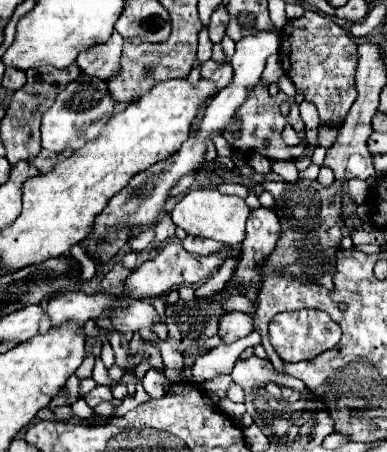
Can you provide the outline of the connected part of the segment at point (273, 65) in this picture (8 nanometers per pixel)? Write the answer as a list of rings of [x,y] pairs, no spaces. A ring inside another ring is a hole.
[[[279,54],[269,56],[262,73],[262,79],[271,84],[276,83],[282,75],[284,75],[284,70],[280,62]]]

